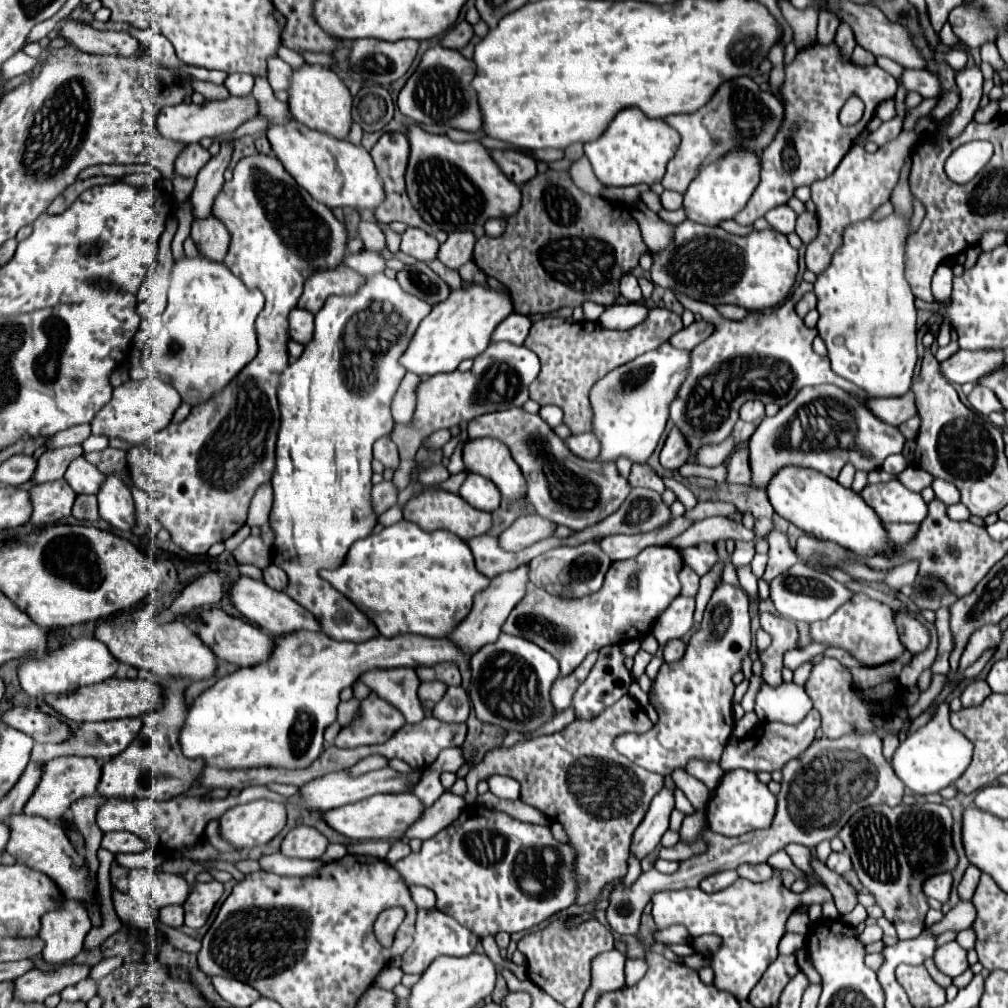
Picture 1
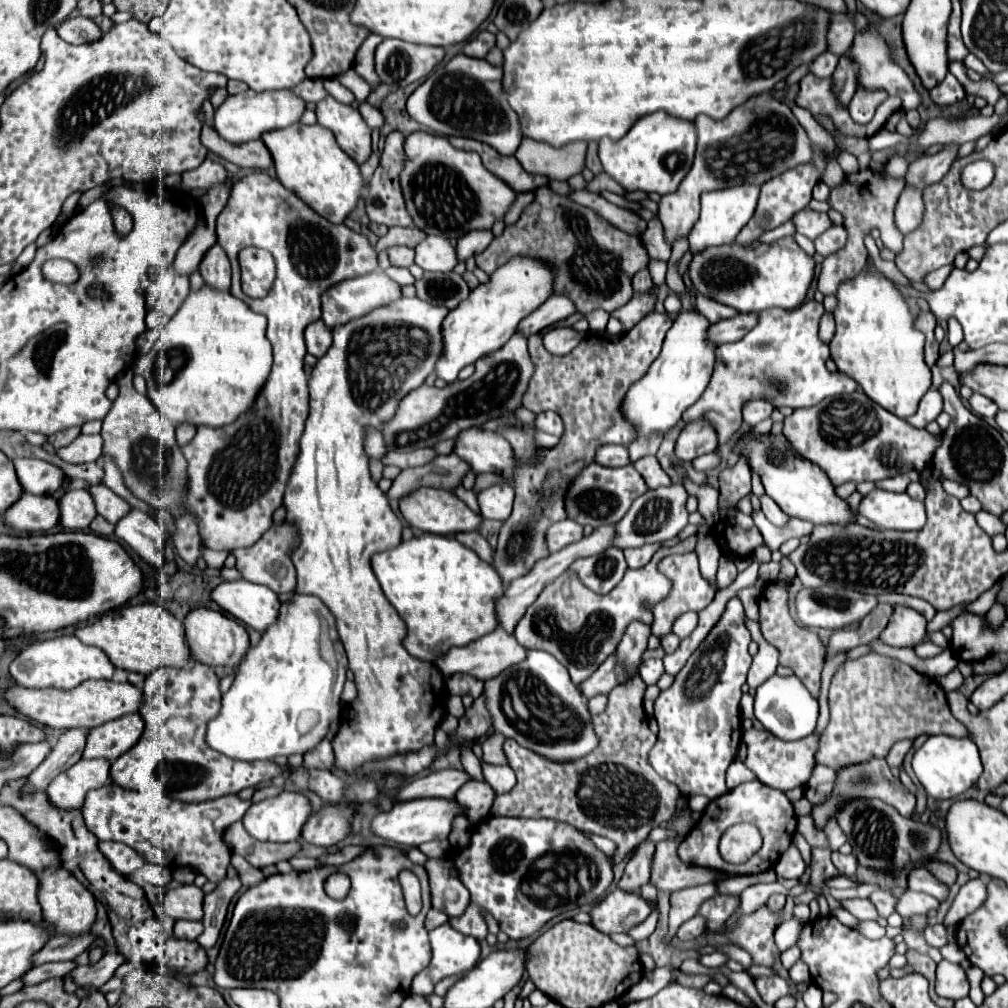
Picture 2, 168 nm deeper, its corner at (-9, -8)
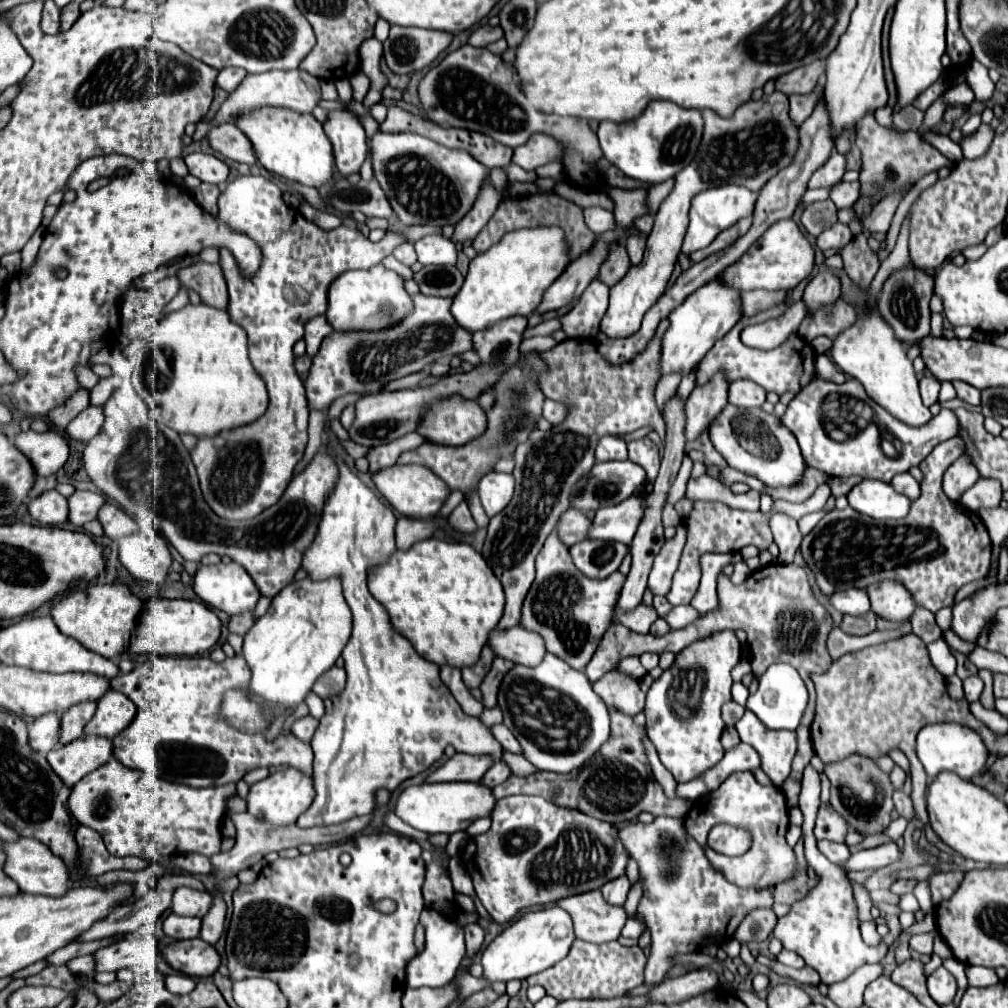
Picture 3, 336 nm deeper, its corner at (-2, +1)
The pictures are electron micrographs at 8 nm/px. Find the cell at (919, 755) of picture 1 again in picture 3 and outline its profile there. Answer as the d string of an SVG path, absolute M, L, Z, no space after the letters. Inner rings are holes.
M953 723L925 725L917 735L917 755L929 777L935 777L941 771L953 771L961 779L971 779L973 775L981 773L989 757L987 745L979 737L979 733L971 731L971 727L953 725Z

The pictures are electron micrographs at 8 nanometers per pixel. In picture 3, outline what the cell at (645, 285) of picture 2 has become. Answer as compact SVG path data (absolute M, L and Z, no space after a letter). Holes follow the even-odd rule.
M635 233L635 235L629 235L625 239L625 249L629 253L629 259L633 265L639 263L639 259L643 259L643 251L645 251L645 235L643 233Z

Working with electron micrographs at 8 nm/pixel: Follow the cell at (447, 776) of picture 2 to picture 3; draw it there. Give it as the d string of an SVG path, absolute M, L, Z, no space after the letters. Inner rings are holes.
M455 753L443 767L435 769L427 781L441 783L441 781L479 781L483 773L493 765L491 757L477 757L477 755L463 755Z

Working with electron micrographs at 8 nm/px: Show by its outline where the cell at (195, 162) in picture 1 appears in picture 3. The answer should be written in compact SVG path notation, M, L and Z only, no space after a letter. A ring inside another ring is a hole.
M191 153L185 157L185 163L189 167L189 173L195 175L201 181L207 183L225 183L227 175L229 175L229 167L217 159L215 155L207 155L207 153Z

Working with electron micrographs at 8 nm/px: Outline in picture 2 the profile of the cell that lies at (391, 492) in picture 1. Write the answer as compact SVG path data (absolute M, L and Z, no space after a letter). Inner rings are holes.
M456 454L436 456L434 462L426 466L402 470L402 474L392 482L392 488L388 490L388 498L402 500L404 496L408 496L418 488L452 490L460 484L466 470L468 470L468 464L462 462Z

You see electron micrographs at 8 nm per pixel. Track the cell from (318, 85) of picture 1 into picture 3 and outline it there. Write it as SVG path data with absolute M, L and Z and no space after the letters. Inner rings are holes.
M331 111L325 123L325 133L333 145L337 171L343 177L359 173L367 157L367 143L365 143L365 131L357 121L357 117L341 111Z

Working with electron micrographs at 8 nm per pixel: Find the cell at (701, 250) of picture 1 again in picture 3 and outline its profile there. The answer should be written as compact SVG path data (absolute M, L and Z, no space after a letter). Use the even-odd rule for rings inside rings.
M783 219L771 225L751 247L749 251L731 267L727 267L721 275L723 279L735 289L751 291L751 289L767 289L767 291L779 291L779 289L795 289L797 283L801 283L815 267L815 251L805 233L797 227L793 219Z

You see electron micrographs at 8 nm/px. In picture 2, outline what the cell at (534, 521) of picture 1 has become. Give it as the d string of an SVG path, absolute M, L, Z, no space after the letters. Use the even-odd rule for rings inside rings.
M562 520L562 522L556 522L552 524L548 530L546 530L546 546L552 552L558 552L562 550L564 546L572 544L572 542L578 542L582 538L582 526L572 522L572 520Z

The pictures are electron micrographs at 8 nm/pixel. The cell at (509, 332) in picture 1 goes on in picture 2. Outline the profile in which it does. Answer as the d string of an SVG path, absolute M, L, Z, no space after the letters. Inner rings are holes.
M554 294L550 296L538 310L534 310L530 316L526 316L520 324L518 324L518 332L520 334L526 334L532 336L532 334L538 334L542 332L544 328L568 318L570 314L574 314L574 304L566 298L566 296L560 296L560 294Z

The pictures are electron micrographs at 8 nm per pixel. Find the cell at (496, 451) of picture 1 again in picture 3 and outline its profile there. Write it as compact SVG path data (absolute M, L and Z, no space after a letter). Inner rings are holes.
M451 397L451 401L439 401L417 433L431 443L439 445L463 445L485 431L485 411L477 401L463 401L463 397Z

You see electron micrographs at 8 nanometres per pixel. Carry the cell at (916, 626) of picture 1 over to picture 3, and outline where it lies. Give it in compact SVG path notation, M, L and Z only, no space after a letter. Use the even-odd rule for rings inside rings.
M879 581L867 587L871 611L889 621L905 621L915 611L915 599L899 585L899 581Z

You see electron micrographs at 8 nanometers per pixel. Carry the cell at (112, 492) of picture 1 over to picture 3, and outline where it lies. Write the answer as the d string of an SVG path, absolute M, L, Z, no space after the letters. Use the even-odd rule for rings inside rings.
M137 531L119 541L119 561L135 579L161 585L169 577L173 555L161 535Z

